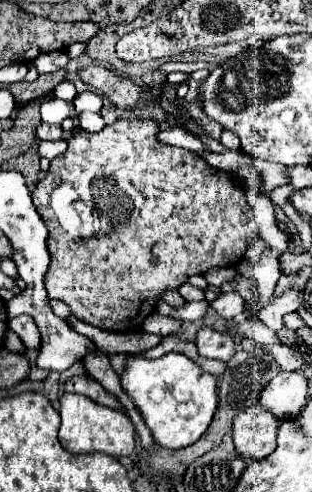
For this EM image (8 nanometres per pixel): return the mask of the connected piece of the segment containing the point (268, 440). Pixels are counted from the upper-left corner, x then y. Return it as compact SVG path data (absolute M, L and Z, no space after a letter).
M252 405L234 417L232 437L236 453L244 459L262 461L276 449L280 421L262 405Z

